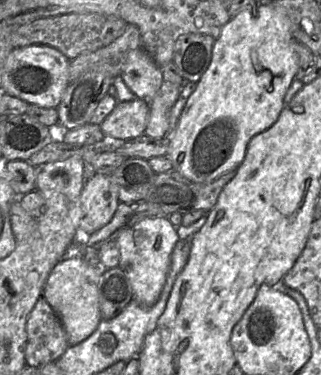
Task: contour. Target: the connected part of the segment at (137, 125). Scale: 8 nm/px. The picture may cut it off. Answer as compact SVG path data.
M137 98L118 102L99 125L105 136L129 140L145 135L149 115L149 101Z

